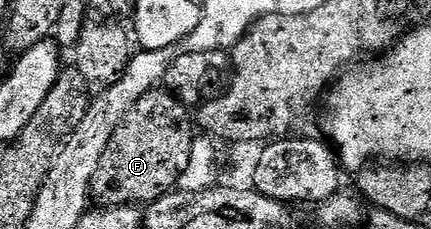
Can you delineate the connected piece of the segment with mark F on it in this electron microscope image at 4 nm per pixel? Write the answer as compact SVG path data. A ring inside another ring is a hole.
M155 88L143 95L106 142L102 162L94 170L91 199L99 207L113 208L123 204L147 206L169 195L190 163L196 128L189 112L189 107L167 89Z

